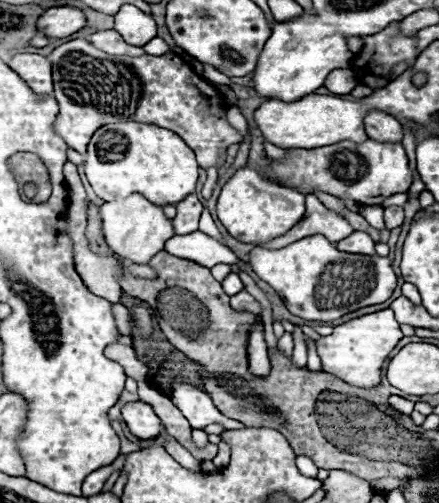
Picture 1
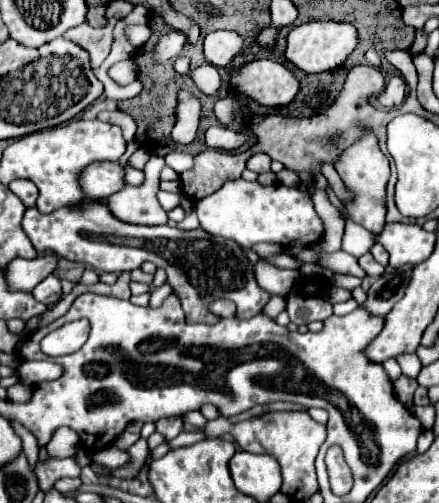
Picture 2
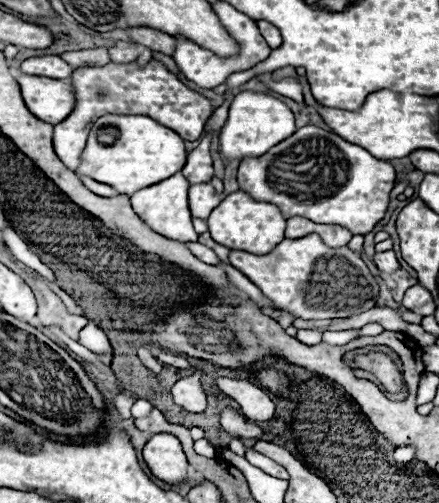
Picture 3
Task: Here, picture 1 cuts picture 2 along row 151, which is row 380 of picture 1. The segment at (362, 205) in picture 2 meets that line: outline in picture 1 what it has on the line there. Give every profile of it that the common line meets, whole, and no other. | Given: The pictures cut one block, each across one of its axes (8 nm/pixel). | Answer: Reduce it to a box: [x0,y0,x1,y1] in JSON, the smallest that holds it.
[318,308,404,388]

